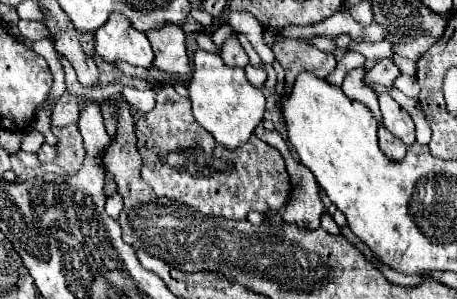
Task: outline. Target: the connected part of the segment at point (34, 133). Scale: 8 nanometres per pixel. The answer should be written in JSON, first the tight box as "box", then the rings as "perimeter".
{"box":[20,130,44,152],"perimeter":[[[28,130],[26,134],[24,134],[24,138],[22,138],[22,142],[20,142],[20,148],[24,150],[24,152],[38,152],[38,148],[42,146],[42,142],[44,142],[44,136],[38,132],[38,130]]]}

